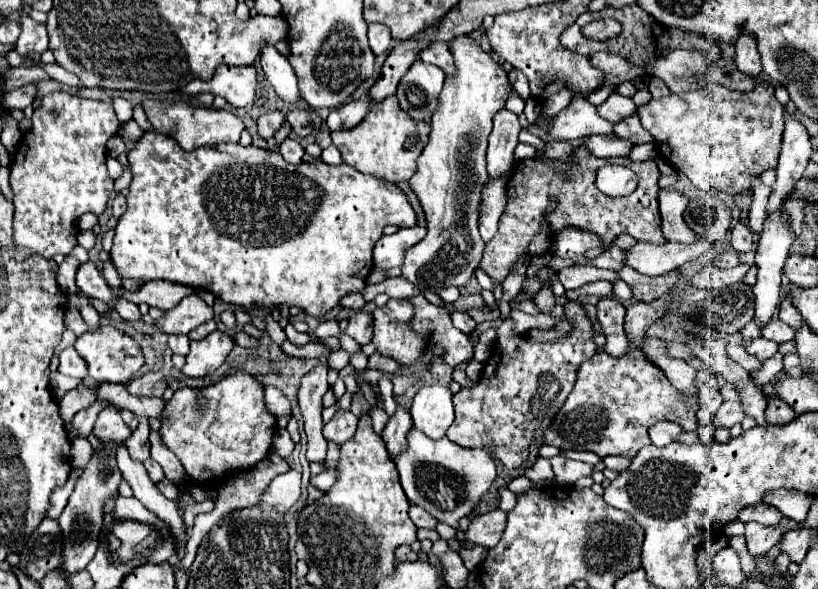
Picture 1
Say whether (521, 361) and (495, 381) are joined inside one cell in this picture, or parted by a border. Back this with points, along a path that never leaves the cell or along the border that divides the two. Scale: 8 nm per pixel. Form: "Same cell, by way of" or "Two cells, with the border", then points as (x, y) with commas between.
Same cell, by way of (508, 373)

